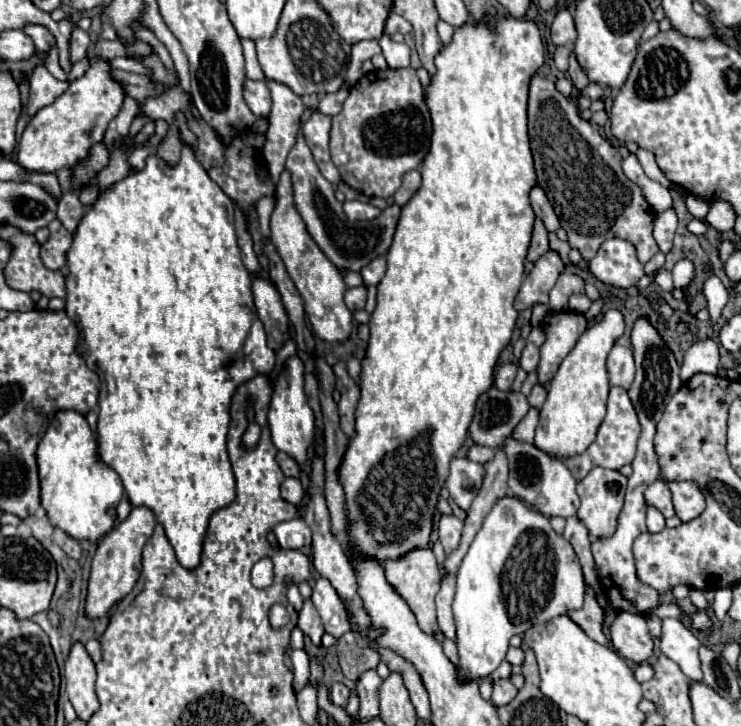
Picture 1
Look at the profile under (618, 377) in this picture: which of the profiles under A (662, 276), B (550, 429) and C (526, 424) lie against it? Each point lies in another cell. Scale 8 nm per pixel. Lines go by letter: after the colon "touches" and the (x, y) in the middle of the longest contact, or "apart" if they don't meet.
A: apart
B: touches (606, 366)
C: apart

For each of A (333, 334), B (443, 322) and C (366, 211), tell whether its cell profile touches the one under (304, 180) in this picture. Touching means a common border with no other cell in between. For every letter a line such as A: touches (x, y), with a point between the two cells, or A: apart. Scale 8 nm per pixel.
A: touches (305, 223)
B: touches (394, 230)
C: touches (357, 220)

